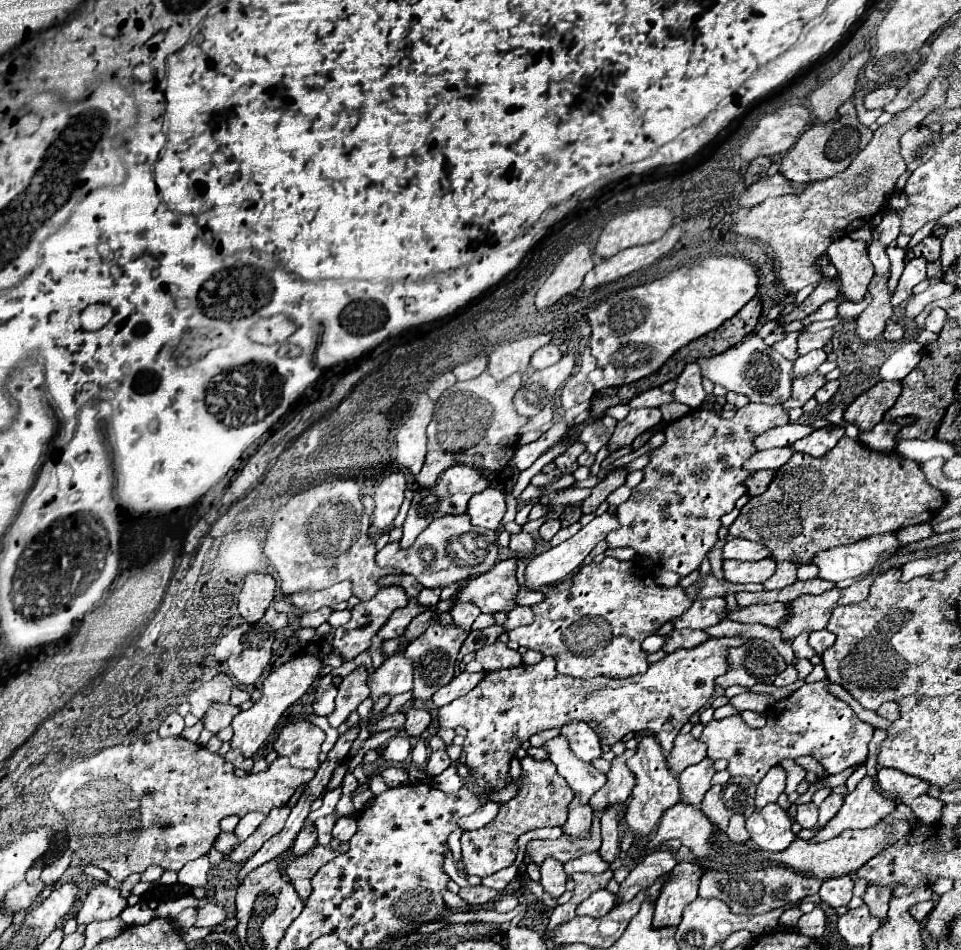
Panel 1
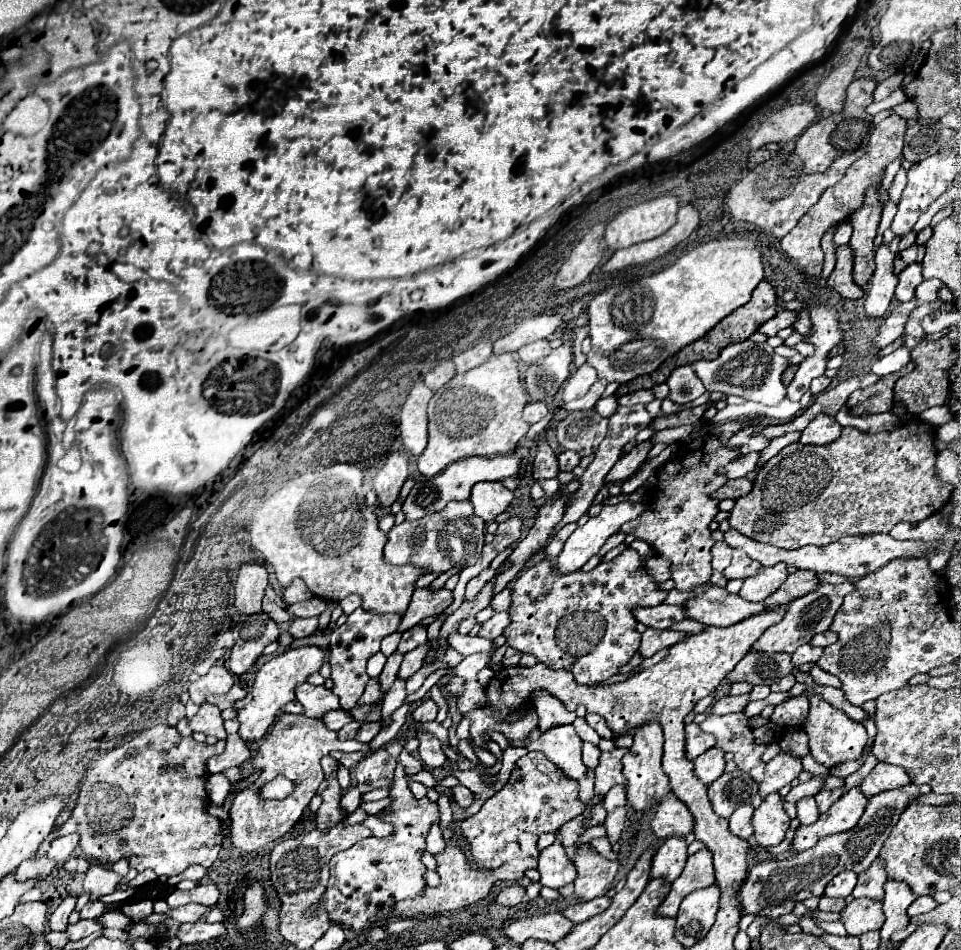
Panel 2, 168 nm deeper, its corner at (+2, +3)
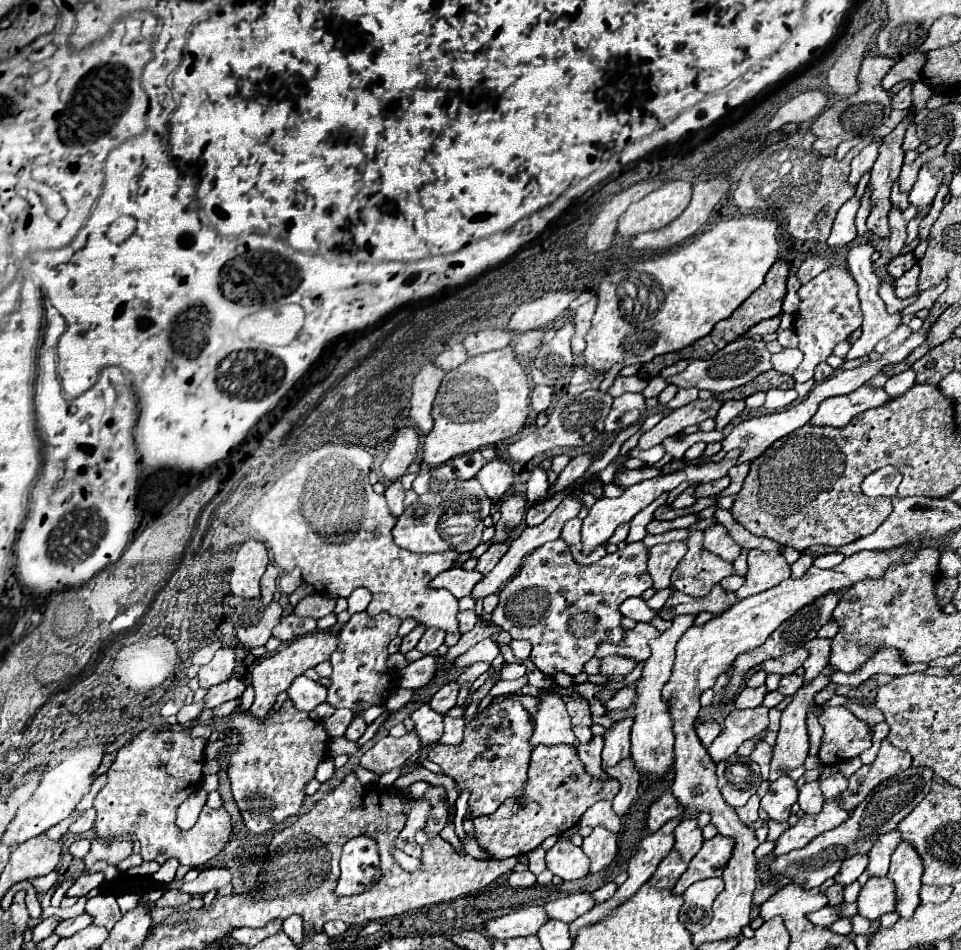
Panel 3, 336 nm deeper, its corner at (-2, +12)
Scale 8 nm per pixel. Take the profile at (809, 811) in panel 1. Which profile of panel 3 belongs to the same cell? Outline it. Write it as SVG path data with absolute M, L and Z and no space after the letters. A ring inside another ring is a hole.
M813 781L813 783L805 783L799 791L799 807L803 813L819 813L825 799L823 799L823 793L819 789L819 781Z

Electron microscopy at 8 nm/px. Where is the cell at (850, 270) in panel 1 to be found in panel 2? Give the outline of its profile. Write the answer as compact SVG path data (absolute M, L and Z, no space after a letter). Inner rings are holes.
M871 188L867 192L863 208L859 208L851 216L851 226L853 226L853 236L849 240L851 252L853 252L853 282L859 286L865 286L875 270L873 262L873 240L875 240L875 230L881 220L881 204L877 200L877 188Z

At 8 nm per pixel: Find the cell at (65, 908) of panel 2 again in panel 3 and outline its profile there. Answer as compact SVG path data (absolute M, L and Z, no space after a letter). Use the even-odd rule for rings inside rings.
M85 873L73 883L67 895L87 895L91 889L97 889L103 883L103 879L105 879L103 873Z

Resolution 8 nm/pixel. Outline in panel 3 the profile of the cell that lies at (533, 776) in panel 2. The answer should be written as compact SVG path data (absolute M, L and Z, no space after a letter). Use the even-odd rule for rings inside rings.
M537 745L531 753L529 781L525 787L525 803L509 799L493 815L483 815L473 821L479 845L491 859L517 857L539 847L547 837L561 835L575 827L581 815L601 799L613 799L619 791L617 779L595 779L587 775L577 749L573 745Z

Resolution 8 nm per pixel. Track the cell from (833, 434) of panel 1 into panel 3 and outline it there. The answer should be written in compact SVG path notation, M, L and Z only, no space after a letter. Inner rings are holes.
M869 383L861 385L851 395L831 397L819 405L819 411L811 419L813 425L831 425L831 427L845 427L855 415L883 405L889 401L889 395L881 387L871 387Z

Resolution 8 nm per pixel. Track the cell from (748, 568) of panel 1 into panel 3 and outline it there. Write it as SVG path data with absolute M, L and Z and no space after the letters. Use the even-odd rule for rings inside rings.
M711 525L703 531L703 547L725 561L735 561L741 553L741 547L731 539L731 535L719 525Z

